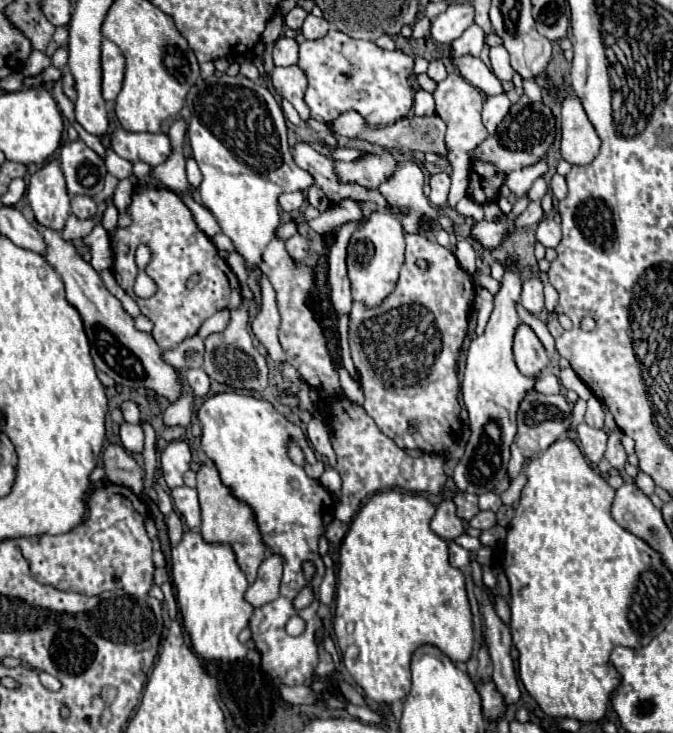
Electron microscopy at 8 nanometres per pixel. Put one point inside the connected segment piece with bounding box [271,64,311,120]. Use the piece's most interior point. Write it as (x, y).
(289, 83)

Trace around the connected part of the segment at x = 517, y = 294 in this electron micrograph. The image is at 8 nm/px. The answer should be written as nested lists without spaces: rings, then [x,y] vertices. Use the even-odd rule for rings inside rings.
[[[509,256],[505,260],[505,274],[501,278],[501,288],[495,294],[495,306],[485,326],[485,332],[483,336],[471,340],[471,346],[467,350],[467,364],[461,382],[463,402],[471,422],[471,438],[467,442],[463,460],[459,460],[455,468],[453,480],[459,490],[477,496],[493,490],[495,484],[505,478],[511,452],[509,446],[513,444],[513,438],[517,434],[517,410],[523,396],[527,396],[527,392],[535,384],[535,380],[519,372],[513,358],[513,336],[521,324],[519,314],[515,310],[519,300],[521,300],[519,264],[515,256]]]

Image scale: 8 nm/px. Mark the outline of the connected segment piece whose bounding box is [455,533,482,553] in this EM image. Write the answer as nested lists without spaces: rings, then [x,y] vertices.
[[[466,533],[456,538],[455,542],[471,553],[476,553],[482,546],[479,538],[472,537]]]

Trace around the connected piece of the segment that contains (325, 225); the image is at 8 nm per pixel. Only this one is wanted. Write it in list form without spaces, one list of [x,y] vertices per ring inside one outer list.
[[[341,200],[337,204],[333,204],[329,210],[321,212],[319,218],[311,220],[309,228],[315,230],[317,234],[325,234],[325,232],[329,232],[333,228],[339,228],[341,224],[351,222],[351,220],[353,222],[363,220],[363,212],[361,212],[361,208],[353,200]]]

